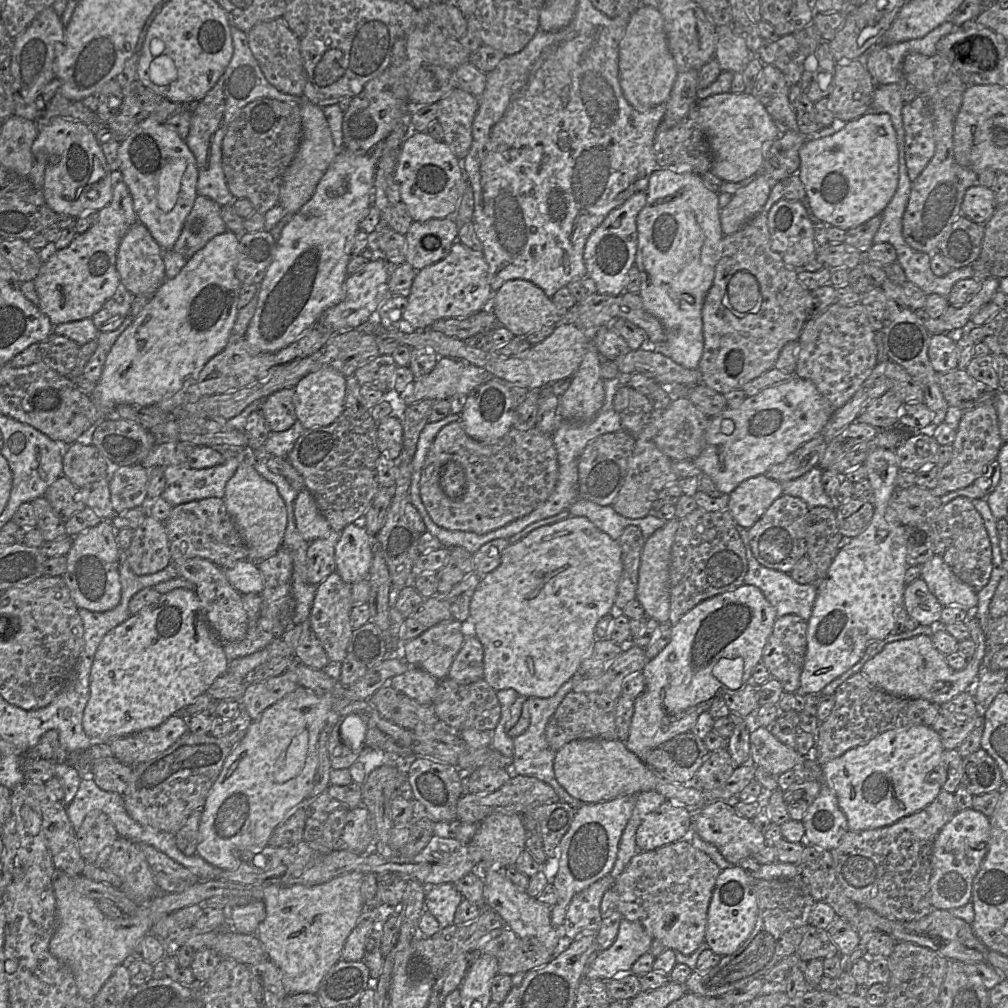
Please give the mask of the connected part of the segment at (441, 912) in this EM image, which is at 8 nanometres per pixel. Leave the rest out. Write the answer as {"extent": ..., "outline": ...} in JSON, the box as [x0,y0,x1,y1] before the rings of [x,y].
{"extent":[425,883,464,928],"outline":[[[443,883],[428,888],[425,897],[425,910],[431,913],[441,928],[454,924],[457,907],[464,899],[454,883]]]}

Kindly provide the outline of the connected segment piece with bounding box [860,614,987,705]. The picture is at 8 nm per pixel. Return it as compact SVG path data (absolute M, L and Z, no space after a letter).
M967 614L966 626L970 633L969 638L975 644L975 652L961 670L951 669L945 661L945 655L934 647L931 638L921 634L886 644L863 665L860 672L871 684L889 694L902 698L924 699L942 705L966 691L968 687L974 686L979 666L986 653L987 639L973 614Z

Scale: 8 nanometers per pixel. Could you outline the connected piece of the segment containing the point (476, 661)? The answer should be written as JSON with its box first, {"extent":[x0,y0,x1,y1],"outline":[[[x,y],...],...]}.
{"extent":[447,633,483,684],"outline":[[[473,633],[466,637],[447,677],[459,684],[469,684],[483,678],[483,646]]]}

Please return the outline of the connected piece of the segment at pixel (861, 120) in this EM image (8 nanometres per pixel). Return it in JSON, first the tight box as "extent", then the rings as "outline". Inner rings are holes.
{"extent":[798,112,899,231],"outline":[[[867,112],[855,120],[840,124],[839,130],[832,135],[806,138],[799,151],[798,176],[804,185],[812,212],[820,221],[848,231],[884,212],[899,183],[897,136],[889,114]]]}

